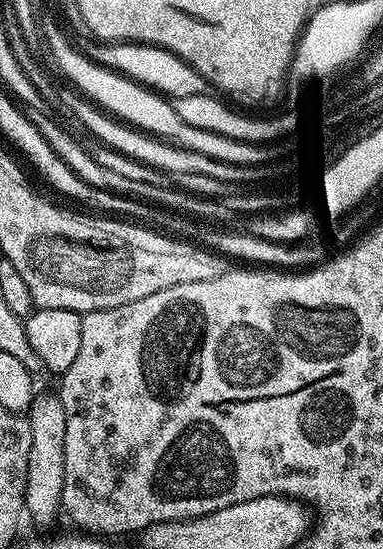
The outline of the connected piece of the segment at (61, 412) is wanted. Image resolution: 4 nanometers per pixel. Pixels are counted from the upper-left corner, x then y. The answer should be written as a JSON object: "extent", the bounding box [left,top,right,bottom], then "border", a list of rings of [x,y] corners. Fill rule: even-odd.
{"extent":[24,392,65,527],"border":[[[38,392],[26,410],[32,442],[26,468],[26,495],[24,508],[28,518],[43,527],[51,524],[62,504],[64,487],[65,409],[56,392]]]}

